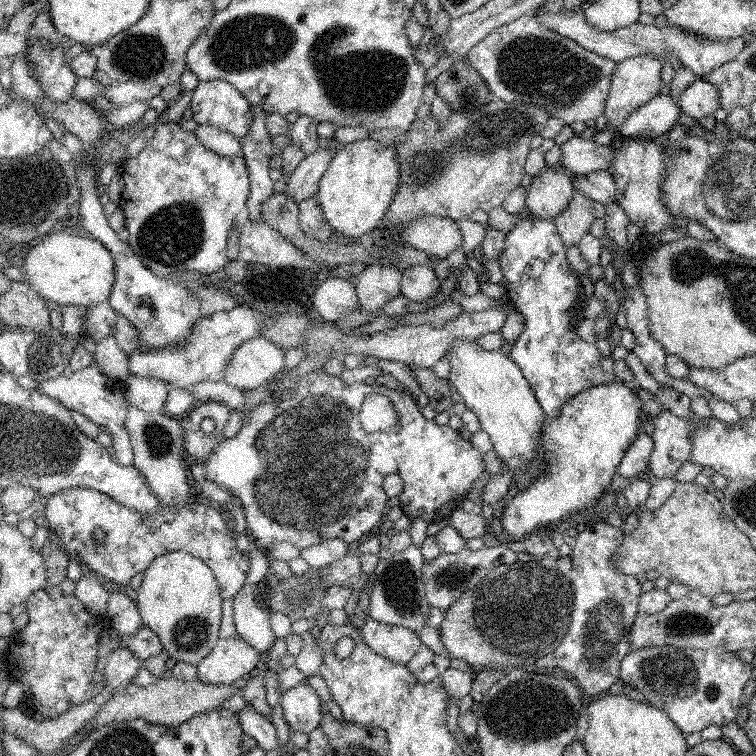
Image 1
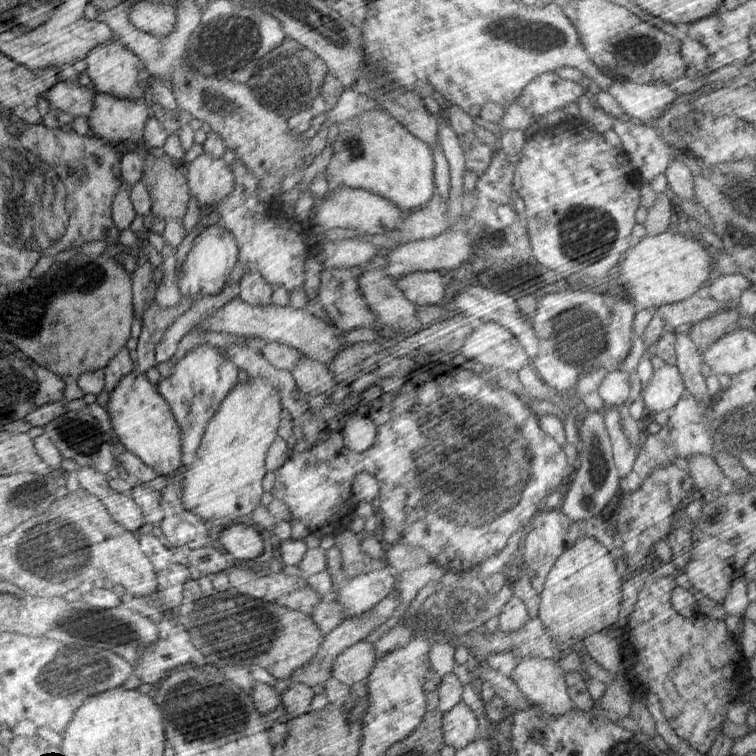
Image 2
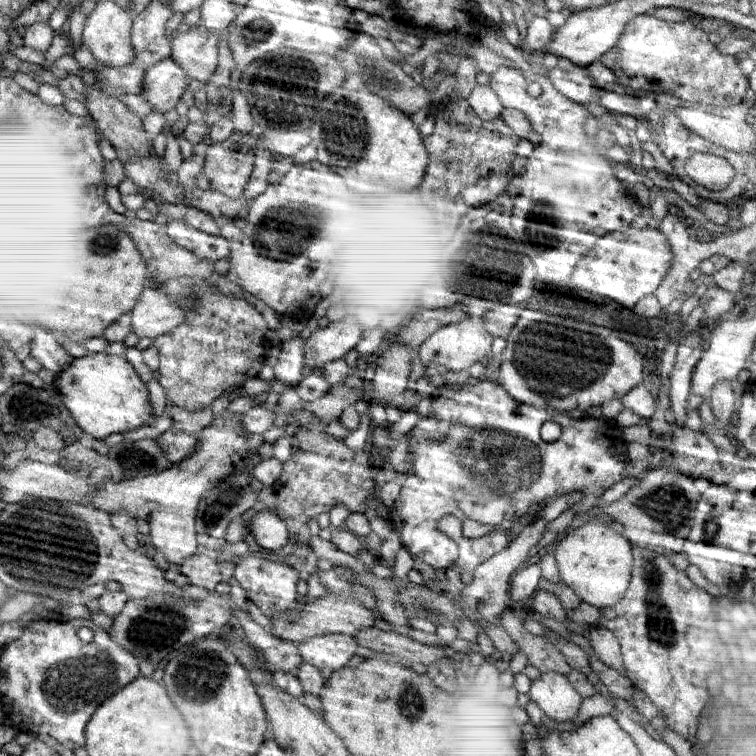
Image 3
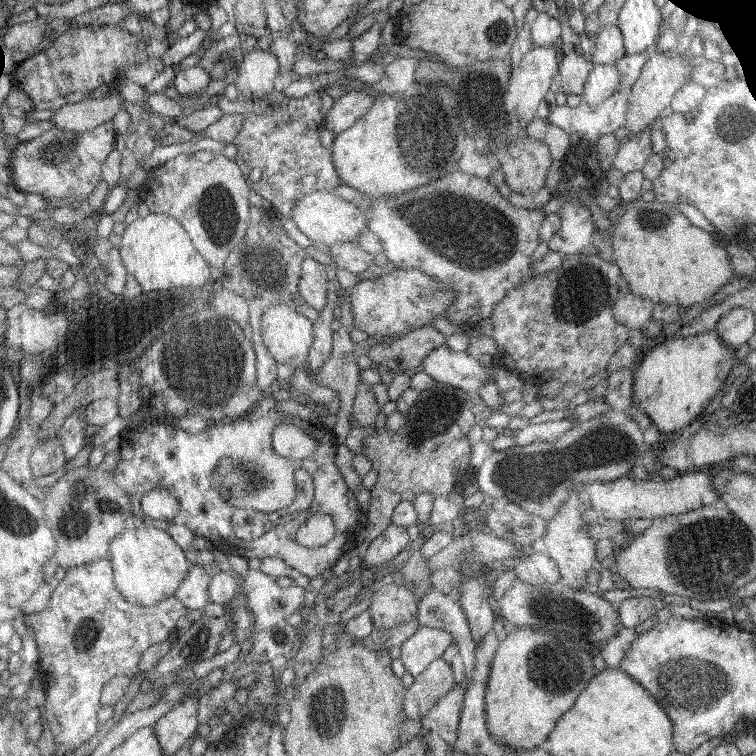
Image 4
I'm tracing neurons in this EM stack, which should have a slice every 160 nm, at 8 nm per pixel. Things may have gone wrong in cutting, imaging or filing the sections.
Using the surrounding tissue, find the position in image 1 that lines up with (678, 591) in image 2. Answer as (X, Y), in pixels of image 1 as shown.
(71, 588)

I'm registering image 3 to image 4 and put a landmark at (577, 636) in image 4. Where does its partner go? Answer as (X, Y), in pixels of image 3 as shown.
(172, 635)

